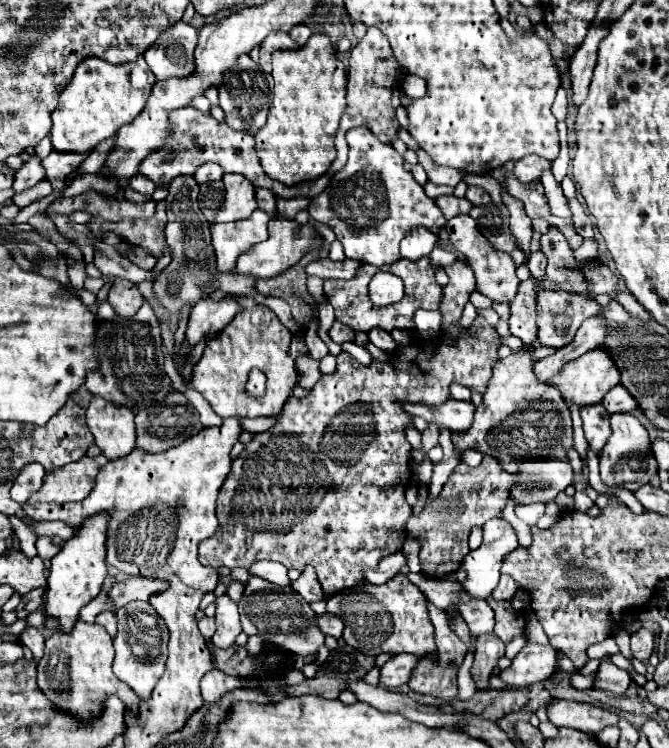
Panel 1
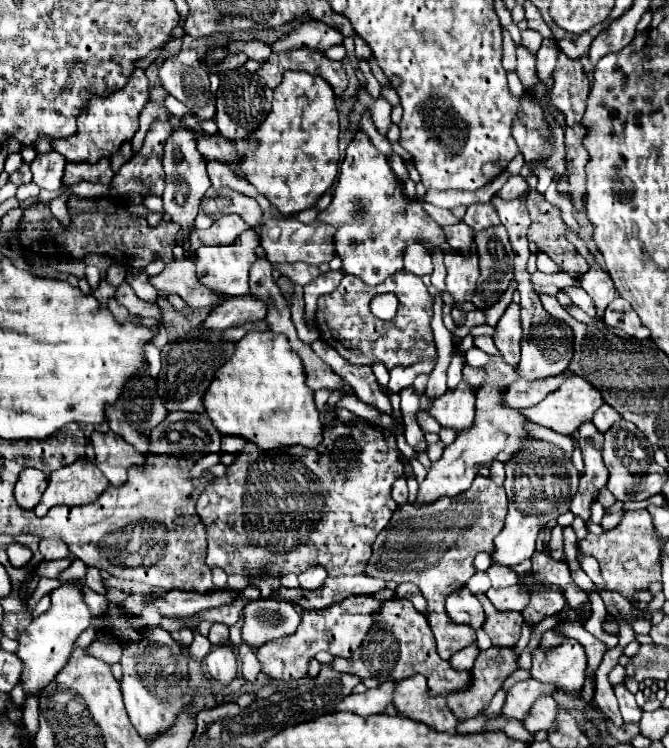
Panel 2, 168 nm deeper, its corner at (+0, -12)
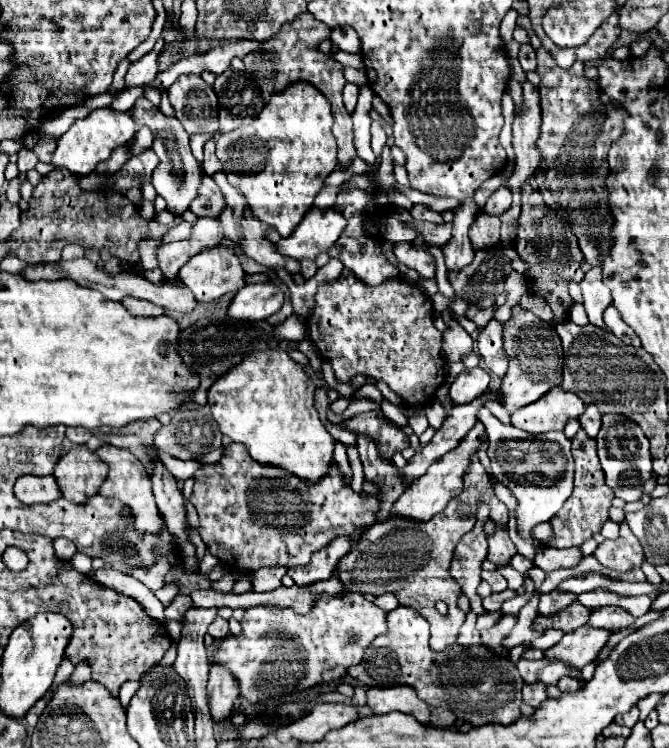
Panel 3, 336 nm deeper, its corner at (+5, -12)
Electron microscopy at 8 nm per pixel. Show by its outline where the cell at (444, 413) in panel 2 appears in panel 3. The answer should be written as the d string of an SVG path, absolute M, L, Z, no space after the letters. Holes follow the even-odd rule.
M473 368L471 372L461 372L451 384L451 398L455 404L467 404L487 392L489 374L483 368Z

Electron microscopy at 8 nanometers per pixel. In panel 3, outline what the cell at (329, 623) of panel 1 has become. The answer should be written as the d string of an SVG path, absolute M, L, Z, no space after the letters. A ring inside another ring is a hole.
M355 592L341 596L321 594L307 616L295 614L291 608L275 608L275 606L247 608L241 620L241 632L231 634L217 644L211 664L221 664L231 670L231 674L239 682L239 694L249 704L265 702L273 696L279 696L283 690L293 690L297 686L313 688L317 684L337 684L347 676L349 666L355 666L363 660L363 650L375 640L375 636L387 630L385 616L387 614L381 608L377 608L373 602L367 602L363 594ZM347 632L355 632L357 640L349 642Z

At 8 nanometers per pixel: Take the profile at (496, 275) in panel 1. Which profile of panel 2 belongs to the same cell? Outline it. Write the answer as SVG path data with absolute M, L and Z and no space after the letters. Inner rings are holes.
M458 222L458 224L452 224L448 228L444 228L444 234L446 234L446 240L448 244L460 252L462 256L472 256L470 248L472 248L472 228L468 228L468 224L464 222Z

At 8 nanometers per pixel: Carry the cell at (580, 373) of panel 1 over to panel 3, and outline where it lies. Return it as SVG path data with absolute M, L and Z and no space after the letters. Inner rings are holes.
M553 388L527 408L519 408L519 412L511 414L511 424L531 434L543 434L549 430L563 430L569 418L577 418L583 414L585 404L573 392L565 392L561 388Z

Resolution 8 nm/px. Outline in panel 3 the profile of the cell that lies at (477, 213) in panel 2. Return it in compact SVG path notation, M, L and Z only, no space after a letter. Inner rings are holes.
M485 212L479 214L479 220L475 220L475 224L471 226L471 232L469 232L473 250L485 250L485 248L499 246L501 244L499 226L501 226L499 218L487 216Z

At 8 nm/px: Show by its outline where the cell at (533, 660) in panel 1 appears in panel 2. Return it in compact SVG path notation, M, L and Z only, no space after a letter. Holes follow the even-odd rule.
M566 640L562 648L552 648L552 652L540 652L540 648L536 648L532 654L532 668L530 668L532 678L546 684L554 684L564 696L570 696L574 700L582 690L584 670L586 670L586 652L576 640Z

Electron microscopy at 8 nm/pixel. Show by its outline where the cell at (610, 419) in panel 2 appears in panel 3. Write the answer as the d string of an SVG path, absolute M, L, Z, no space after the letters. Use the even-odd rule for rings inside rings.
M587 406L583 416L579 416L579 422L581 422L581 428L587 432L589 438L595 438L599 428L601 428L601 412L597 406Z

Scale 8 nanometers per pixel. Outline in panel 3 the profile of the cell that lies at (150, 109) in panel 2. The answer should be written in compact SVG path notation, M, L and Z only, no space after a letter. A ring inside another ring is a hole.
M139 98L129 112L131 112L135 124L149 126L151 132L153 132L153 136L157 138L153 142L153 150L159 156L161 164L155 168L153 180L151 180L151 184L155 186L155 192L165 198L165 202L167 202L167 206L169 206L171 212L185 212L189 208L189 202L197 196L197 188L199 188L201 178L203 178L201 168L199 168L199 162L191 154L187 132L183 130L183 126L179 124L179 120L175 120L171 116L165 116L147 98Z

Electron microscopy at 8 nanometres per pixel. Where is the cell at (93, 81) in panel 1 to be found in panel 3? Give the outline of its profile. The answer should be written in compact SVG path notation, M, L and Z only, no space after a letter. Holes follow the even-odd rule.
M111 108L93 110L87 118L77 120L59 138L59 146L53 154L51 164L53 166L65 166L75 176L89 176L91 172L95 172L99 162L107 160L119 144L125 144L127 140L131 140L135 136L135 132L137 132L137 128L135 128L135 122L131 120L129 112L113 112Z

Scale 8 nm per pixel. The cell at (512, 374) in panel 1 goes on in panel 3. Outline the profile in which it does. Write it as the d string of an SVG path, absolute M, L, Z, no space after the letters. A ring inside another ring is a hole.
M477 422L477 424L467 432L467 436L459 442L459 446L457 446L455 450L447 452L447 454L441 456L437 462L433 462L433 464L427 468L427 472L425 472L419 480L415 480L415 484L411 484L409 490L405 490L405 492L401 494L401 498L393 504L389 516L391 516L391 518L393 518L393 516L409 518L409 520L415 520L415 522L427 522L427 520L431 520L435 514L443 512L443 508L447 506L447 502L449 502L451 498L457 498L457 496L461 494L461 490L463 490L463 474L465 474L465 470L467 470L467 466L469 466L469 456L479 450L479 444L481 444L479 436L483 436L483 434L485 434L485 426L483 426L481 422Z

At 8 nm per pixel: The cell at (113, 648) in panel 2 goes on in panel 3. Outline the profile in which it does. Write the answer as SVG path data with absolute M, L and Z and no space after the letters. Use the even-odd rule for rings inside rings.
M77 664L75 666L75 670L73 670L73 674L69 676L69 680L71 680L71 684L83 684L83 682L87 682L91 678L91 668L87 666L87 664Z

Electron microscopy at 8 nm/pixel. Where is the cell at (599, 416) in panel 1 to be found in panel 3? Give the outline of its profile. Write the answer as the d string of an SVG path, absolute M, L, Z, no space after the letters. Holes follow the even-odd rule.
M579 430L577 436L573 438L573 458L575 458L573 496L565 502L561 512L557 512L555 518L551 518L553 536L547 542L543 542L543 546L551 546L551 548L581 546L593 534L601 532L601 526L609 520L609 508L611 508L611 500L615 498L615 494L611 492L611 488L605 486L605 476L603 476L603 470L599 468L595 440L591 440L583 430Z

